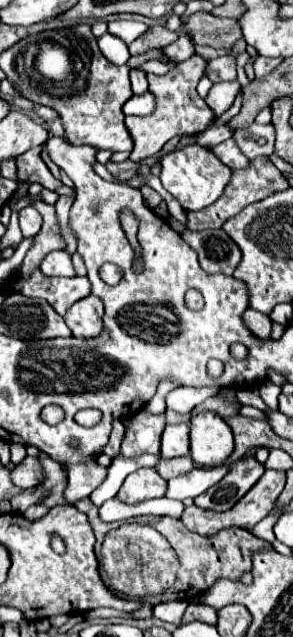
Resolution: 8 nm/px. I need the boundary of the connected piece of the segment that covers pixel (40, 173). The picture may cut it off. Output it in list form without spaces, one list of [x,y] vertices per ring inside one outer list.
[[[30,149],[26,153],[22,153],[18,159],[16,159],[16,165],[18,165],[18,183],[32,183],[32,181],[38,181],[42,187],[50,189],[50,191],[56,191],[58,187],[62,187],[62,181],[56,179],[46,163],[40,159],[40,151],[42,149]]]

